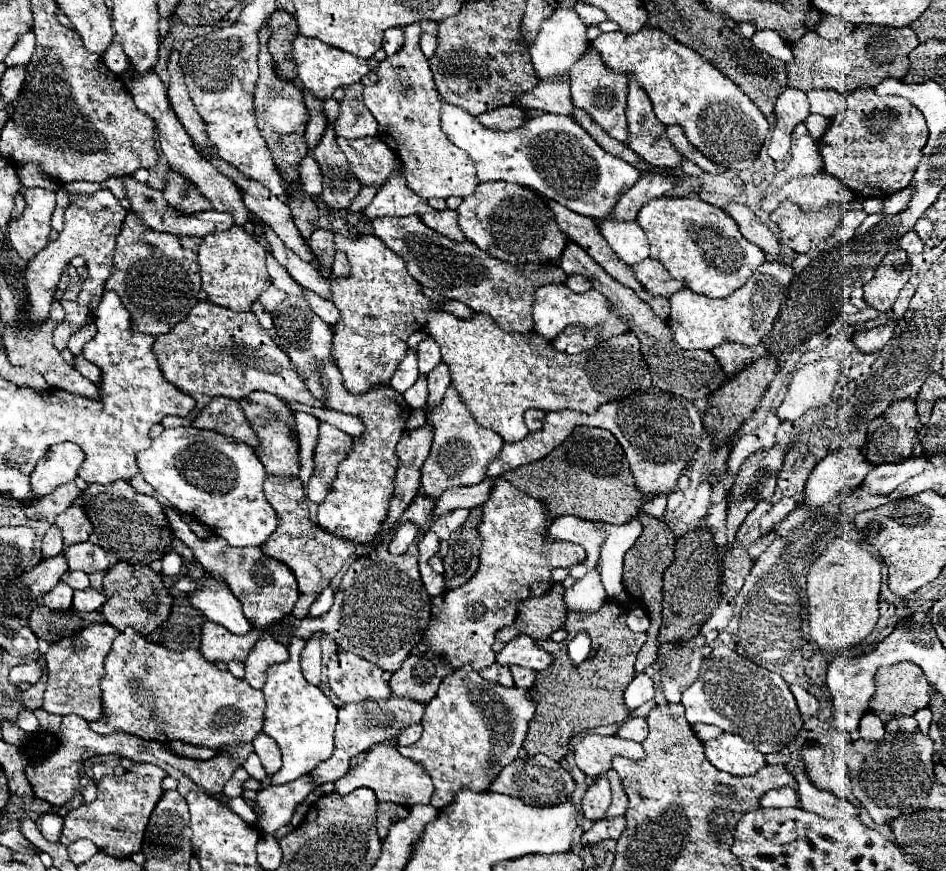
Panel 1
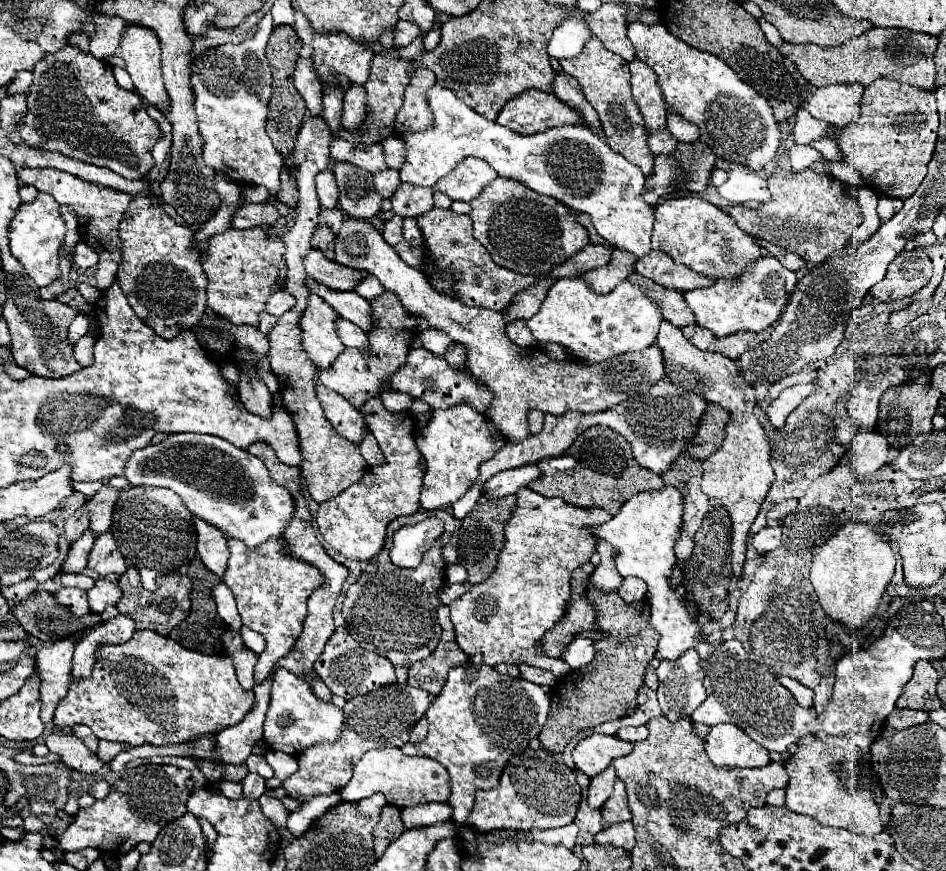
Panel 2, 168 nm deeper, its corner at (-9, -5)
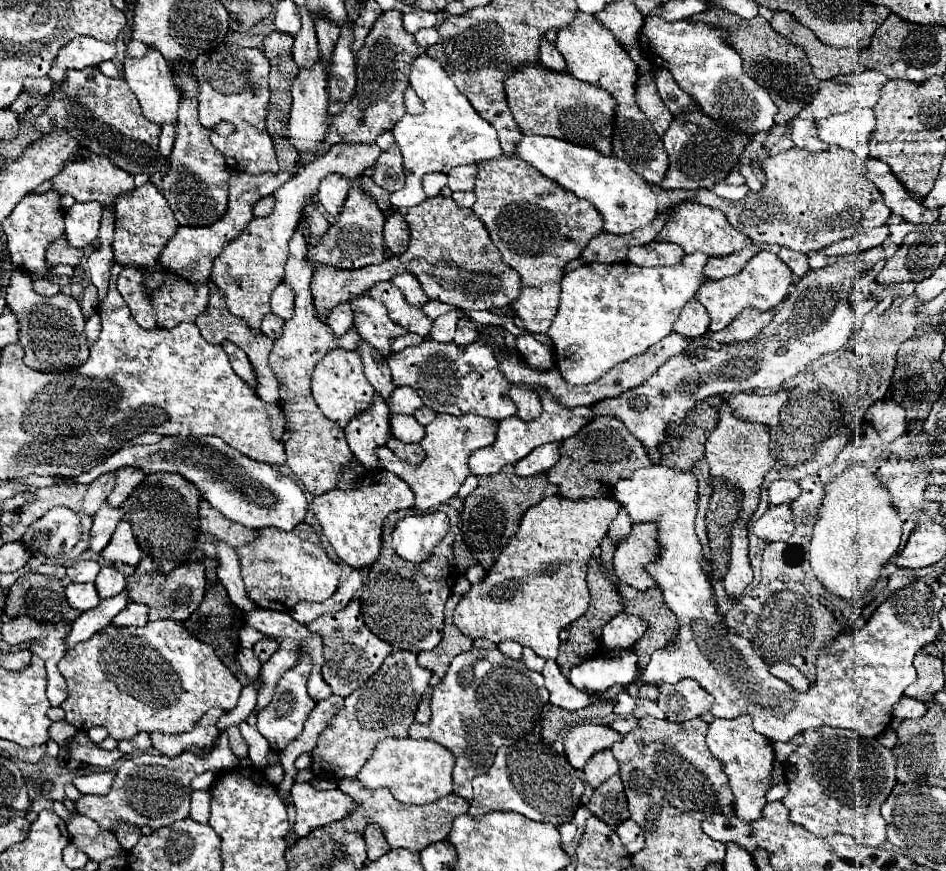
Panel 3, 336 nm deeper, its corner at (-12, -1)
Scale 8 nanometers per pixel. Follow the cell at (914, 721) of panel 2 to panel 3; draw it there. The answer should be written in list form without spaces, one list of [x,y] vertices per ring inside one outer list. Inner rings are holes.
[[[903,696],[903,698],[893,706],[893,714],[895,714],[897,718],[901,718],[901,720],[921,718],[925,712],[927,712],[927,706],[925,706],[921,700],[907,698],[907,696]]]

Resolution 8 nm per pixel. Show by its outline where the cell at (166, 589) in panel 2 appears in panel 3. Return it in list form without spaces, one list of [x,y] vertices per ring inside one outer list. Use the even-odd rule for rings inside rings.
[[[147,556],[137,564],[135,574],[127,578],[127,592],[129,592],[129,598],[133,602],[141,602],[141,604],[147,604],[151,608],[149,610],[151,620],[171,618],[171,620],[183,622],[199,608],[199,604],[203,600],[203,594],[205,594],[205,568],[203,568],[201,562],[193,562],[193,564],[189,564],[189,568],[183,564],[183,566],[173,568],[169,574],[163,574],[163,572],[157,570],[153,560]]]

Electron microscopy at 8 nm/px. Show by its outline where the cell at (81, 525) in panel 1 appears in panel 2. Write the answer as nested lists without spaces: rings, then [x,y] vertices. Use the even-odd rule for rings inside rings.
[[[104,486],[96,496],[86,500],[84,508],[90,512],[90,530],[100,536],[110,528],[112,522],[112,506],[118,498],[118,492]]]

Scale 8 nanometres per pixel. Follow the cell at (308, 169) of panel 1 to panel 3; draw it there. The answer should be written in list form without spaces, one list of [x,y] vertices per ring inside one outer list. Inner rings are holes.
[[[329,174],[321,182],[317,198],[319,198],[319,204],[323,204],[323,208],[331,216],[337,216],[343,202],[347,200],[347,194],[349,194],[349,180],[343,174]]]

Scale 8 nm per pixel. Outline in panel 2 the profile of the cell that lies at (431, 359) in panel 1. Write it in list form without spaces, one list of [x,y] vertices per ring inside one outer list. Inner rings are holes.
[[[432,328],[420,332],[420,342],[422,342],[422,346],[426,350],[430,350],[436,356],[444,356],[446,350],[448,350],[448,346],[450,346],[450,338],[444,332],[432,330]]]

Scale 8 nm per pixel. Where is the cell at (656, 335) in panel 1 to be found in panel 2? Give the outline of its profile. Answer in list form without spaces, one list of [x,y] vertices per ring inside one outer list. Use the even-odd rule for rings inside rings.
[[[662,320],[660,332],[656,336],[656,346],[662,350],[664,356],[664,368],[666,376],[672,384],[682,386],[684,390],[692,390],[698,396],[702,396],[706,402],[716,402],[730,410],[732,420],[726,430],[726,438],[718,452],[714,452],[710,458],[702,464],[702,480],[700,488],[702,492],[716,502],[716,506],[722,506],[724,512],[730,514],[732,520],[732,540],[730,540],[730,552],[732,552],[732,570],[734,576],[742,574],[744,558],[746,558],[746,540],[748,530],[758,516],[758,510],[772,486],[774,470],[770,466],[770,446],[764,436],[764,430],[760,426],[760,420],[756,416],[756,390],[752,384],[748,384],[736,362],[724,358],[716,352],[704,352],[696,346],[692,346],[680,328],[670,324],[668,320]]]

